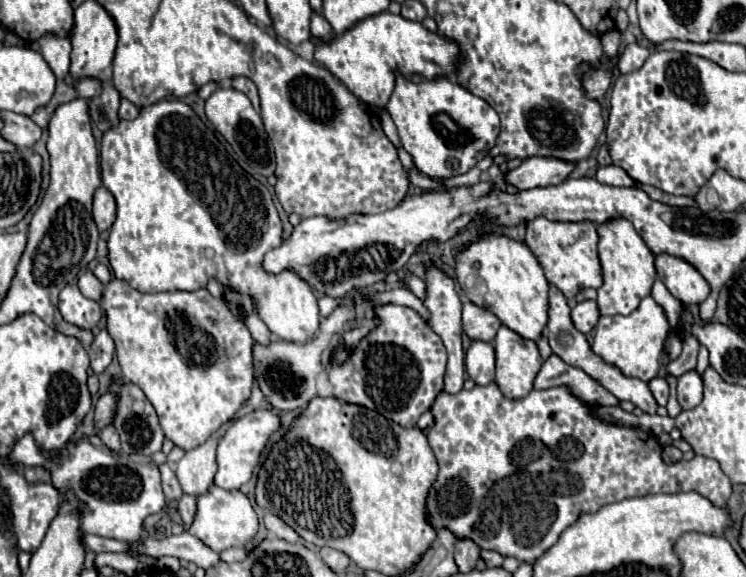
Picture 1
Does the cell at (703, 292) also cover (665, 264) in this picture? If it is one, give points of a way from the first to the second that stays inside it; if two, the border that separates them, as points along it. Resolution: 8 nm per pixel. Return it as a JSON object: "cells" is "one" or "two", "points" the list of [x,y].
{"cells":"one","points":[[699,283]]}

